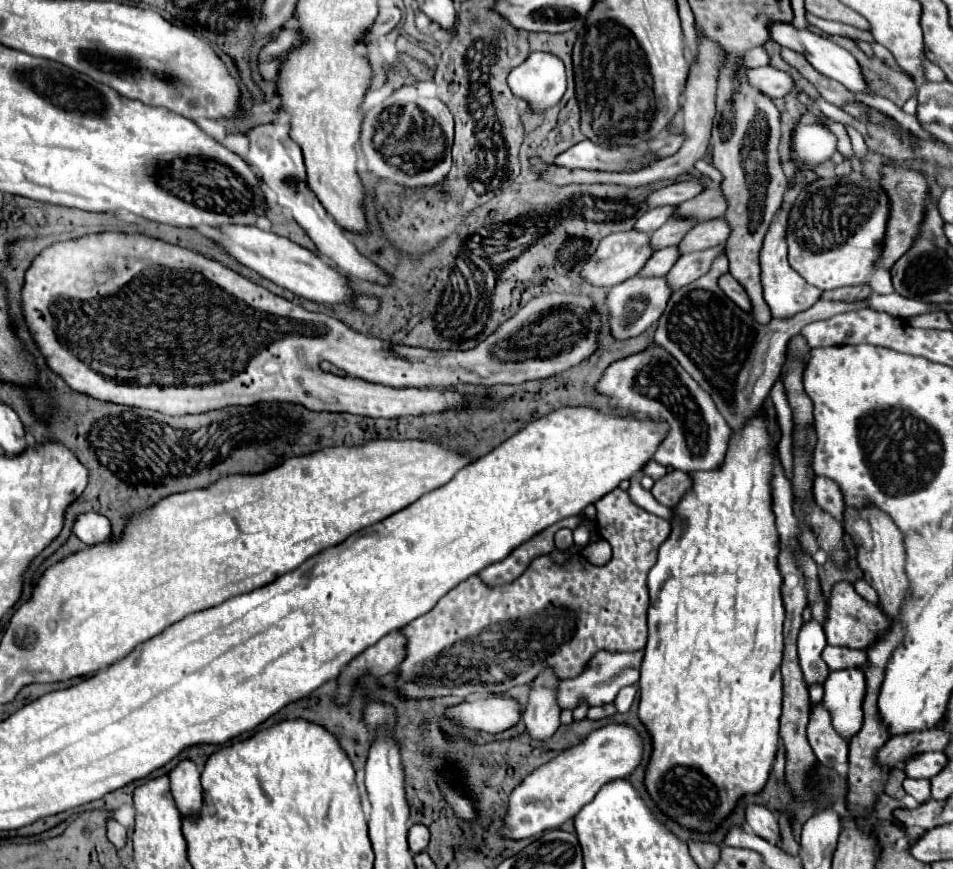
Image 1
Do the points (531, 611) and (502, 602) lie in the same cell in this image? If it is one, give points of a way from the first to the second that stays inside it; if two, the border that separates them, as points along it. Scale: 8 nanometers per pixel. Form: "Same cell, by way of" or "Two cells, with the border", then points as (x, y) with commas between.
Same cell, by way of (522, 594)

